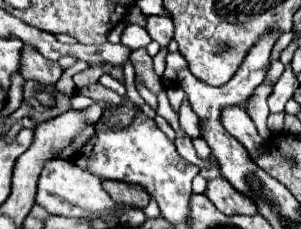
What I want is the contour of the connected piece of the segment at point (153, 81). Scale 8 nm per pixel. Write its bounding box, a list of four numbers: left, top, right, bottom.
[129,48,178,95]

